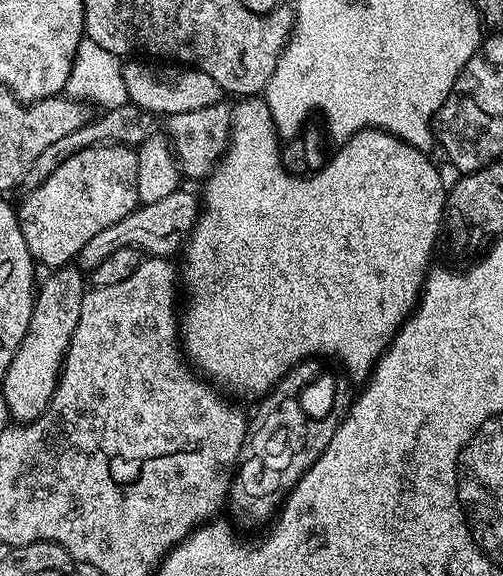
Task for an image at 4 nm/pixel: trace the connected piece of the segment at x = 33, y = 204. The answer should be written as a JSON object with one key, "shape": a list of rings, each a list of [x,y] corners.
{"shape":[[[90,146],[69,156],[55,169],[35,190],[30,191],[18,207],[19,227],[25,240],[27,250],[40,267],[62,268],[72,260],[78,259],[81,248],[85,248],[88,240],[93,240],[97,232],[109,228],[109,224],[117,224],[125,216],[129,216],[140,205],[137,196],[137,160],[138,153],[130,146]]]}

